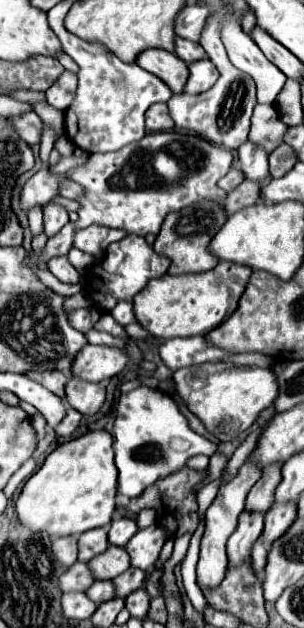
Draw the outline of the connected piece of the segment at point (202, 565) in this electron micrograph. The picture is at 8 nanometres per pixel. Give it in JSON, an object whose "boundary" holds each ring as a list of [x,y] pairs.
{"boundary":[[[243,464],[239,468],[239,474],[225,486],[219,488],[217,498],[213,500],[213,504],[207,510],[207,524],[205,524],[205,534],[201,540],[201,552],[199,552],[199,562],[197,562],[197,586],[203,590],[215,590],[227,572],[227,554],[225,554],[225,546],[229,536],[235,532],[237,522],[239,522],[239,514],[243,512],[245,506],[245,498],[247,492],[251,490],[251,484],[255,484],[259,480],[259,472],[255,472],[255,468],[251,468],[251,464]]]}

